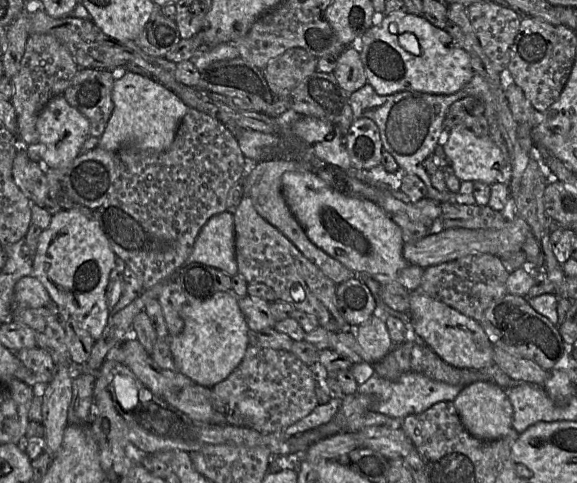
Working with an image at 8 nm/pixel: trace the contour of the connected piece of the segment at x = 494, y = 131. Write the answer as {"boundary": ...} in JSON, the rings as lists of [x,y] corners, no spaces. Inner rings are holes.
{"boundary":[[[474,72],[471,80],[459,91],[449,95],[429,94],[418,91],[402,91],[380,96],[373,87],[366,83],[357,91],[348,95],[353,113],[353,121],[360,118],[373,120],[379,128],[383,150],[389,152],[403,173],[418,176],[426,185],[428,198],[438,202],[454,202],[455,193],[441,192],[431,183],[430,175],[424,168],[424,160],[435,152],[435,148],[446,134],[444,120],[450,105],[467,96],[480,98],[485,104],[484,116],[489,125],[489,136],[501,148],[506,162],[509,163],[509,153],[497,125],[496,103],[487,81]]]}

